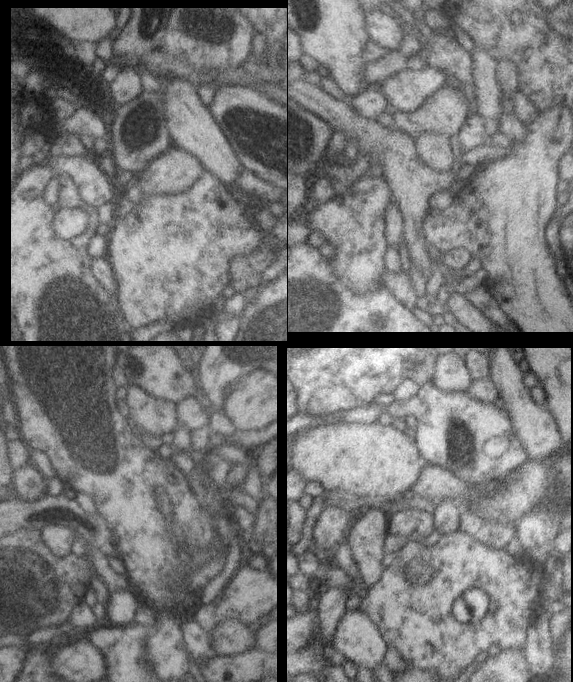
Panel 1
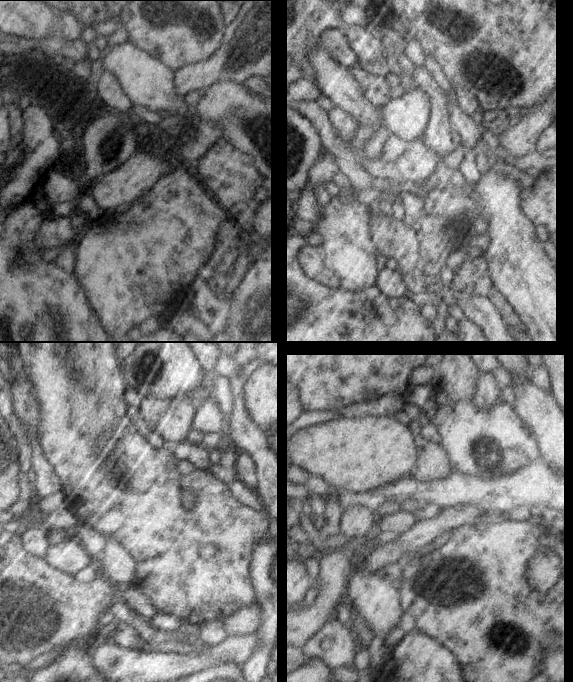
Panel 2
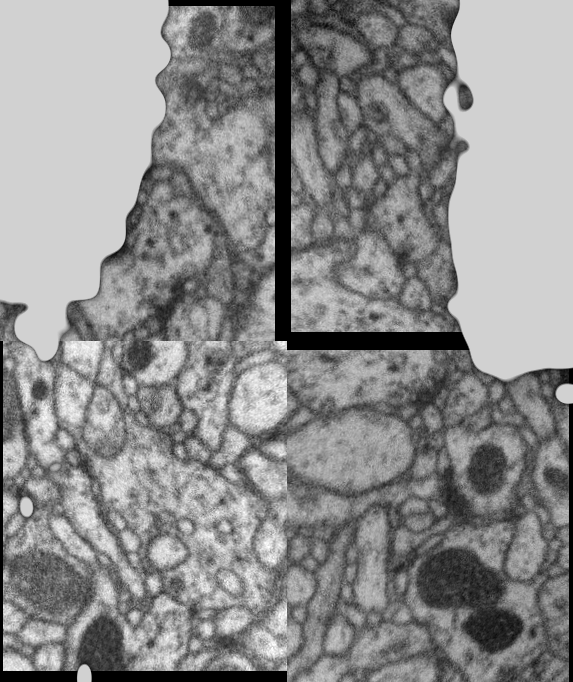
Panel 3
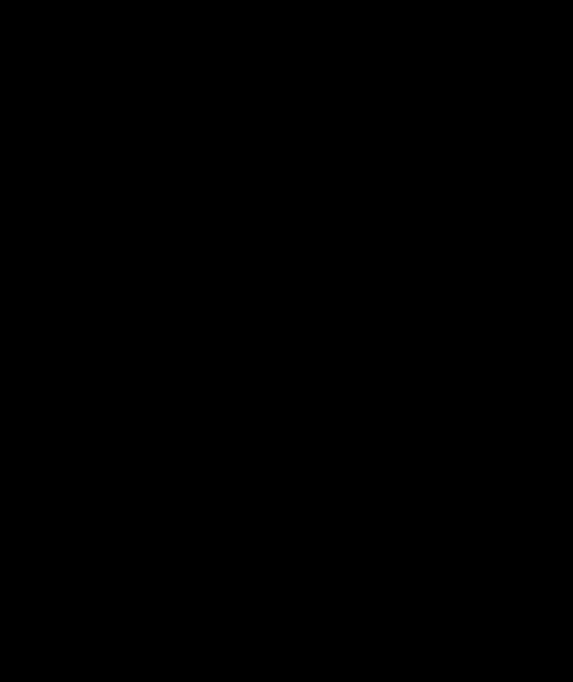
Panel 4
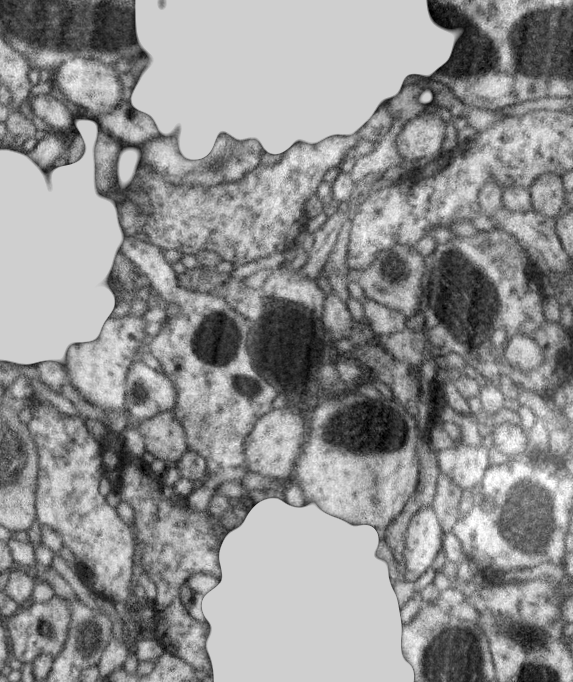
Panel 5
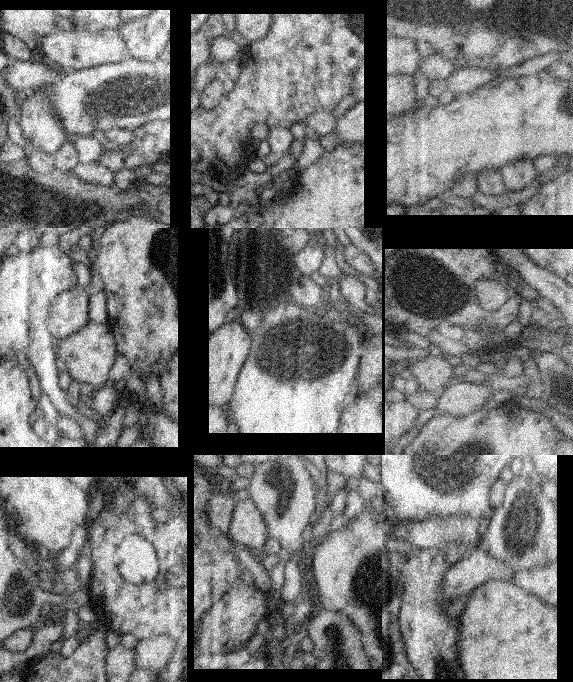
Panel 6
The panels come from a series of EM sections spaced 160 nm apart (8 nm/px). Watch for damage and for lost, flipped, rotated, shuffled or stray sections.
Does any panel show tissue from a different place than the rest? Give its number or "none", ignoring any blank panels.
none

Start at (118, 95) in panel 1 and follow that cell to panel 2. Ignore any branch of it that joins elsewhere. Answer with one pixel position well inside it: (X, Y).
(108, 87)

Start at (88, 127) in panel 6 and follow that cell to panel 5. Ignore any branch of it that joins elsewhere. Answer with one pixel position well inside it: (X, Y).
(216, 158)

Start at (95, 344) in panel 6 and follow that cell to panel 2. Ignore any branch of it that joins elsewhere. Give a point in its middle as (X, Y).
(174, 418)

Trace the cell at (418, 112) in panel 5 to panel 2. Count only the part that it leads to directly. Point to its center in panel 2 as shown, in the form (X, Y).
(368, 46)

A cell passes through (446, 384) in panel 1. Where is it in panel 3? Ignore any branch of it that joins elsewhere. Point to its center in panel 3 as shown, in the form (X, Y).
(469, 396)

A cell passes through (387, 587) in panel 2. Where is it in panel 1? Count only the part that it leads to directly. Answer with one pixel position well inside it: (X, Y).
(357, 636)

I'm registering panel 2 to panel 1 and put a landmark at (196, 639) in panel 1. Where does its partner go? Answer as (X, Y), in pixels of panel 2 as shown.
(239, 616)

